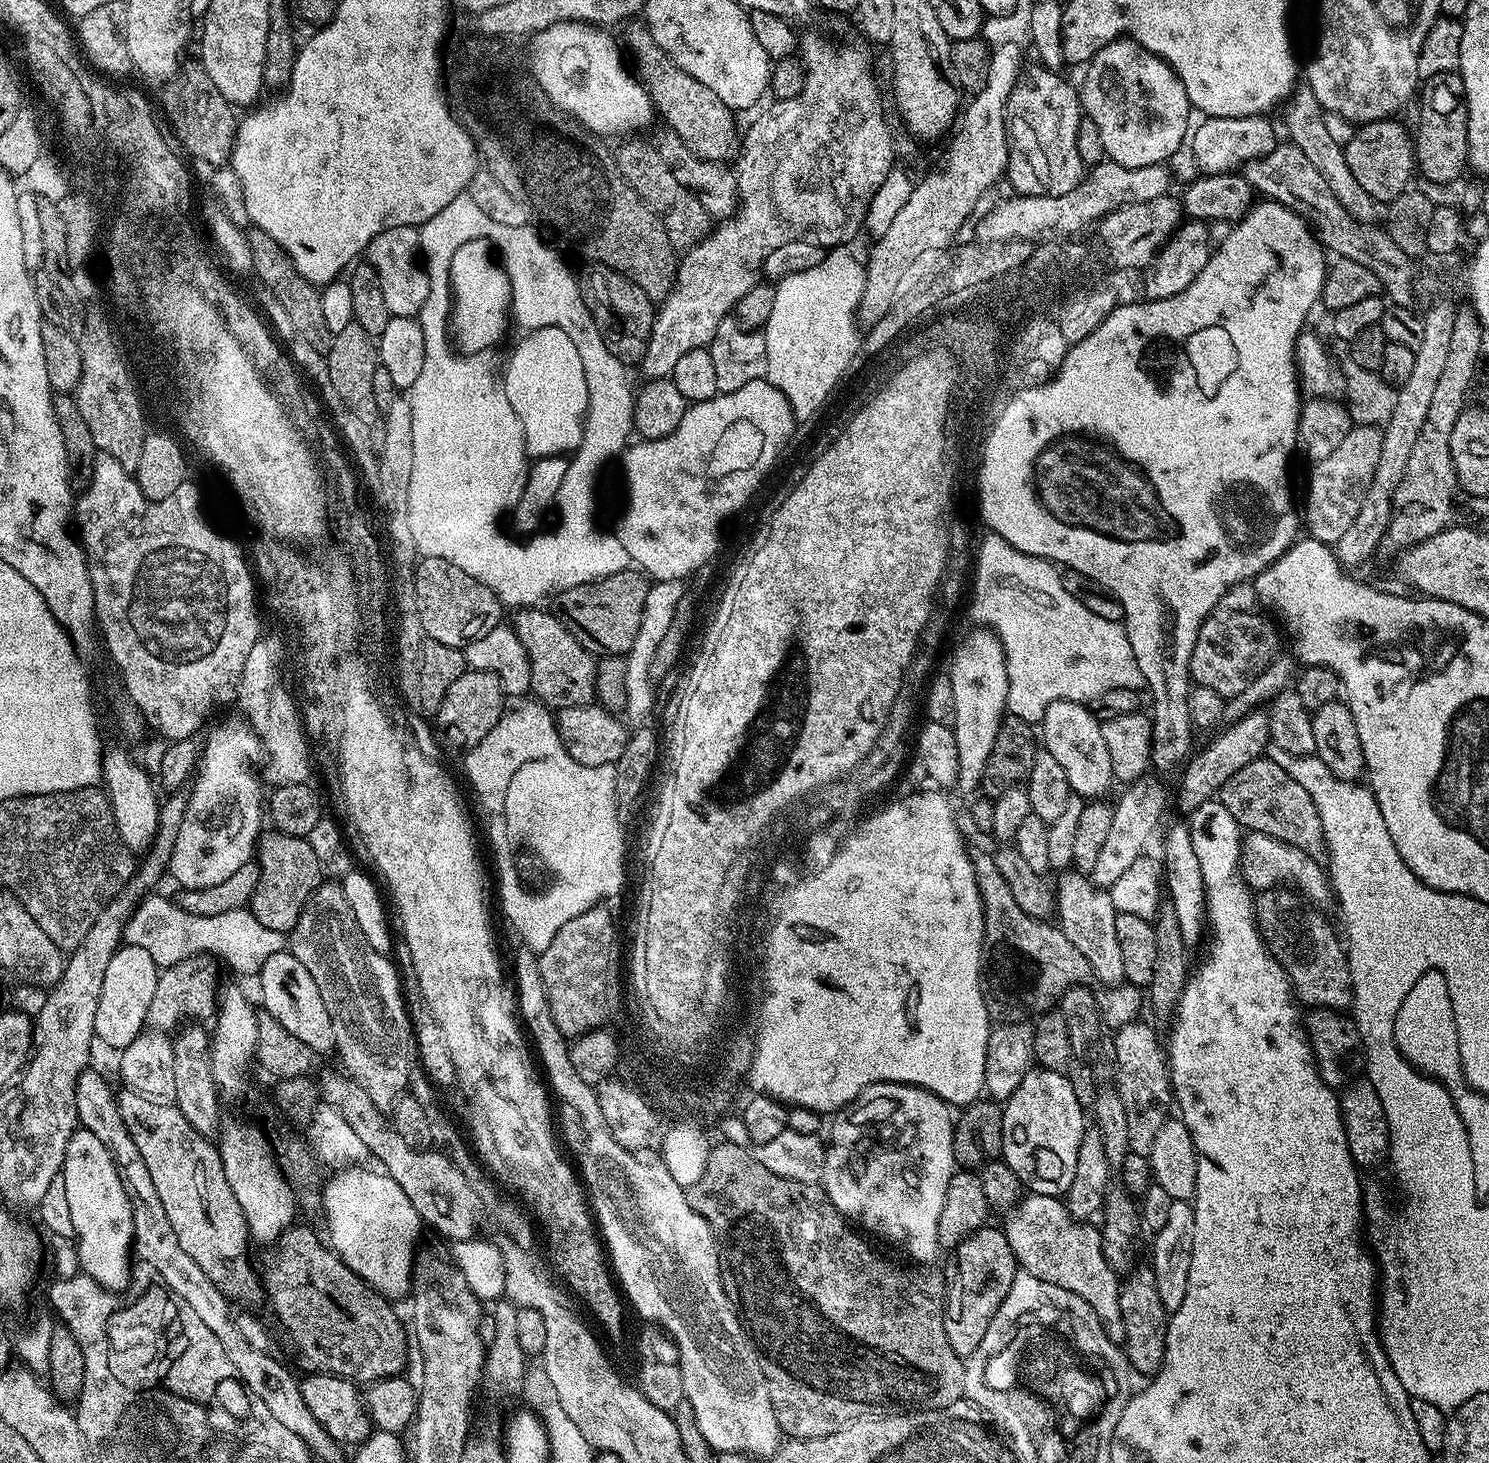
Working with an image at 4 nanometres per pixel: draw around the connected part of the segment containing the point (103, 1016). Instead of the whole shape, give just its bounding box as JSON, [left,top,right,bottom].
[94,946,159,1050]

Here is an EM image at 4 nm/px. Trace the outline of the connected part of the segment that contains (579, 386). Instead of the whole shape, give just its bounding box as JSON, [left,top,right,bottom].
[502,325,584,460]

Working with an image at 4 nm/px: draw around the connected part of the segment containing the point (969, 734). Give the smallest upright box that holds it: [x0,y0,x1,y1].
[952,626,1008,788]

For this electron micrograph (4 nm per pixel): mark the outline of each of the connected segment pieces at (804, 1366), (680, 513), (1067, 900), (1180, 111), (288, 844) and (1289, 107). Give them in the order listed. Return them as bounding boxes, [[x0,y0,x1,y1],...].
[[686,1142,967,1440],[625,378,794,581],[1054,870,1124,986],[1080,38,1190,168],[250,830,322,934],[1282,86,1378,221]]

